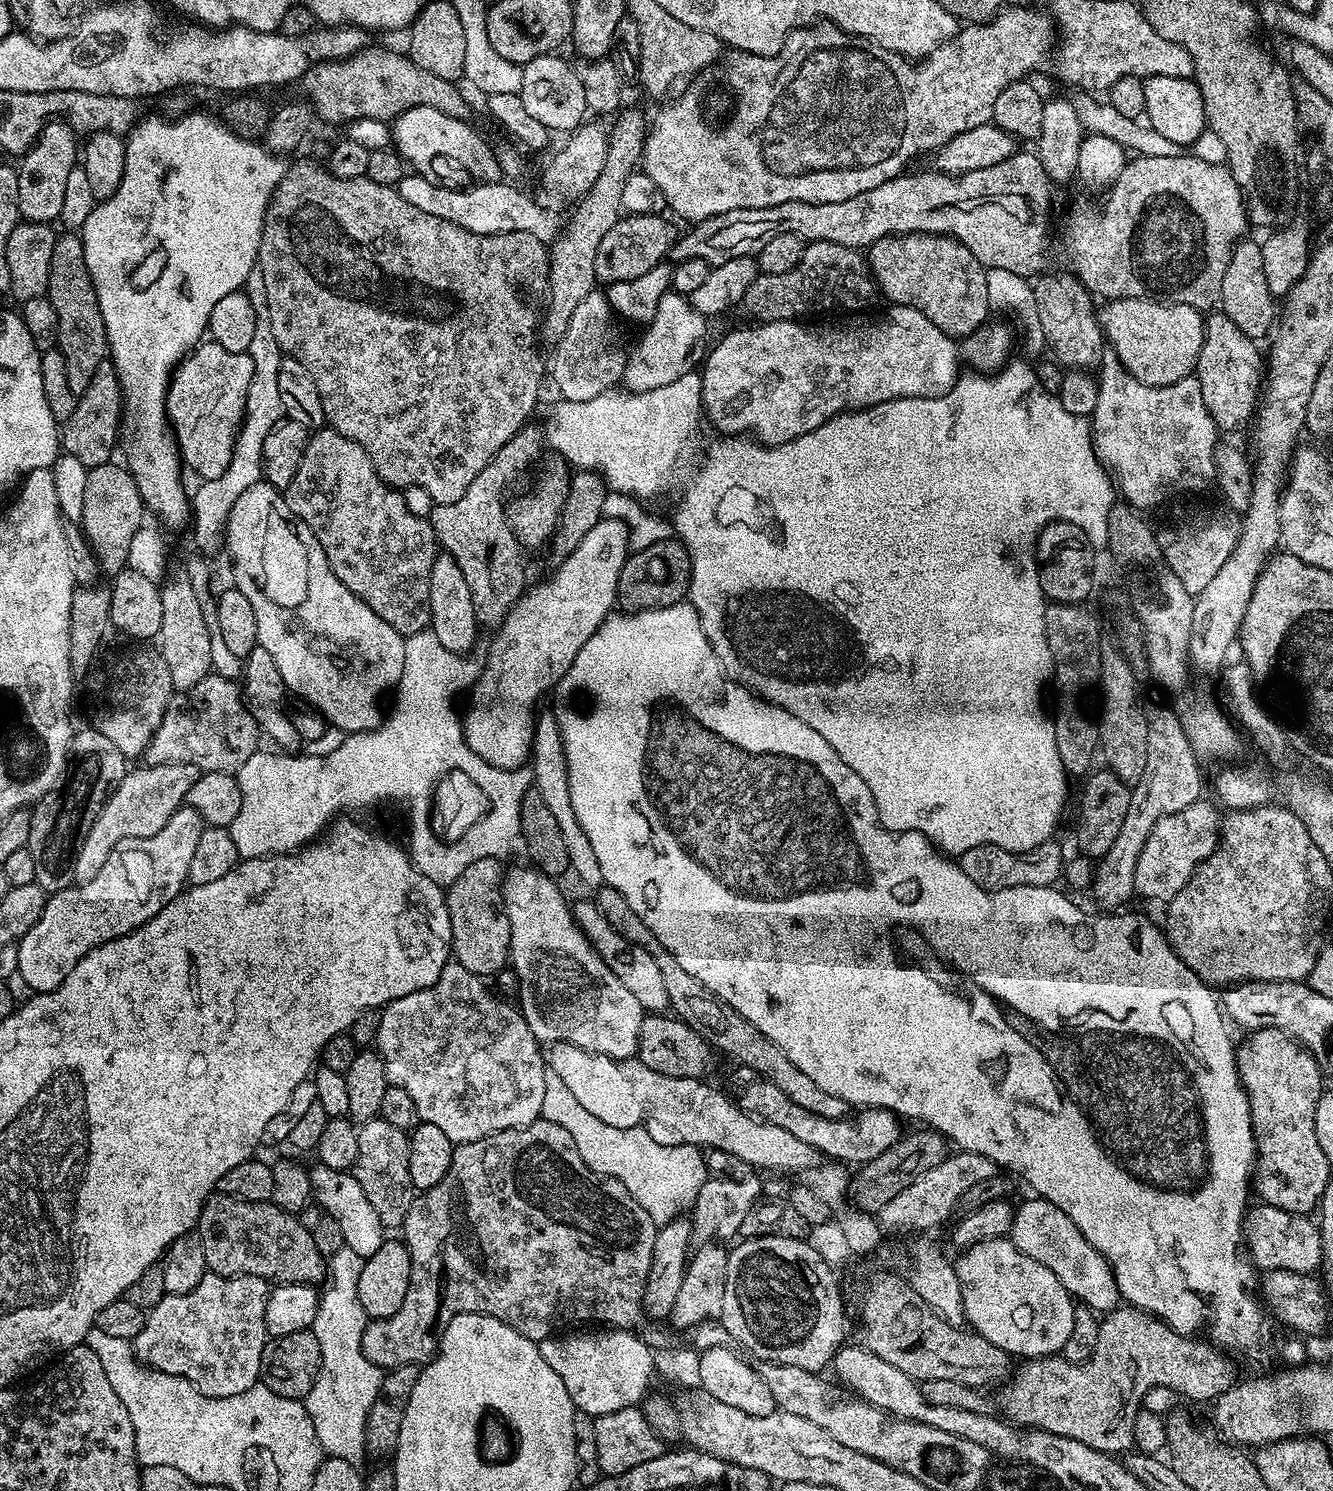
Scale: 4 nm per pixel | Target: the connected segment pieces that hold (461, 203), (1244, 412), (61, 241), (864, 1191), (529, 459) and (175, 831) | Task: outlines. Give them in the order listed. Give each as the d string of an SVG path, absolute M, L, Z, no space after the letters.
M405 174L398 191L402 198L406 198L406 202L410 202L410 206L418 206L418 210L434 214L434 218L454 222L454 226L462 226L462 230L470 230L479 236L525 232L534 234L534 238L538 238L543 244L551 245L562 231L562 220L560 224L559 218L550 209L543 208L536 200L531 200L522 189L504 183L476 182L471 185L473 188L447 188L444 184L427 180L424 174Z
M1223 310L1212 314L1204 321L1204 341L1194 378L1202 386L1206 410L1210 410L1217 429L1232 432L1247 420L1249 423L1258 411L1258 401L1262 396L1262 356L1260 360L1257 341L1242 334Z
M72 230L63 234L57 235L54 254L50 254L50 282L46 295L54 310L58 310L58 347L66 358L66 376L70 381L70 388L79 394L86 390L86 386L90 386L90 378L94 378L94 370L98 370L98 366L109 355L110 345L98 294L86 266L83 239Z
M927 1126L921 1127L921 1129L921 1132L914 1136L901 1135L900 1139L896 1141L896 1145L890 1150L886 1150L886 1154L878 1154L878 1158L861 1164L855 1169L850 1180L850 1200L856 1203L853 1205L859 1211L879 1214L886 1206L886 1202L890 1202L890 1198L894 1198L894 1194L898 1194L906 1186L910 1186L914 1176L926 1174L926 1170L934 1170L934 1166L938 1166L938 1162L942 1162L950 1155L950 1141L947 1136Z
M532 427L521 428L498 450L486 470L482 470L482 474L466 486L466 494L462 494L458 502L435 505L430 517L439 547L452 555L466 577L470 598L474 598L476 619L481 625L499 626L526 591L524 552L511 526L504 495L508 487L540 456L542 432Z
M181 806L168 819L166 826L158 830L158 834L150 834L150 838L126 838L118 842L114 850L110 850L102 870L98 870L97 876L90 878L90 882L51 893L45 899L38 922L30 926L18 946L16 971L26 978L27 985L31 986L35 993L49 992L62 986L62 982L66 982L66 974L70 974L70 970L74 970L74 966L78 966L78 962L86 958L86 954L90 954L90 950L130 934L138 926L150 922L154 914L161 912L174 897L184 891L188 884L190 860L205 827L198 810Z

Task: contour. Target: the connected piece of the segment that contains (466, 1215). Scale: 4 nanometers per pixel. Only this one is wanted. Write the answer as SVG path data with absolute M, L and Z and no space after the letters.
M541 1118L524 1128L507 1128L486 1138L478 1138L478 1142L455 1145L450 1170L439 1185L448 1192L448 1200L444 1200L444 1212L448 1212L448 1228L440 1224L440 1252L492 1252L492 1276L500 1276L500 1288L496 1288L496 1296L492 1296L494 1318L506 1322L514 1330L518 1330L518 1334L537 1342L549 1339L557 1330L579 1325L576 1324L579 1320L597 1320L600 1323L597 1325L625 1330L637 1327L635 1324L639 1322L644 1308L646 1312L646 1293L658 1226L652 1221L650 1214L646 1214L646 1210L638 1206L638 1202L632 1197L630 1190L622 1186L622 1182L618 1182L613 1176L600 1176L590 1170L586 1162L582 1162L580 1147L574 1142L570 1130L562 1130L558 1122Z

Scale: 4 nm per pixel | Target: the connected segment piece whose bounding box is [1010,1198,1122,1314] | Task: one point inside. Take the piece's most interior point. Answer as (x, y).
(1039, 1228)

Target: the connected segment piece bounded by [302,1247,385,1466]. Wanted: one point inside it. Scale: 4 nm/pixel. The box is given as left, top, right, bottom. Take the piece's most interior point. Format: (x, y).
(348, 1384)

